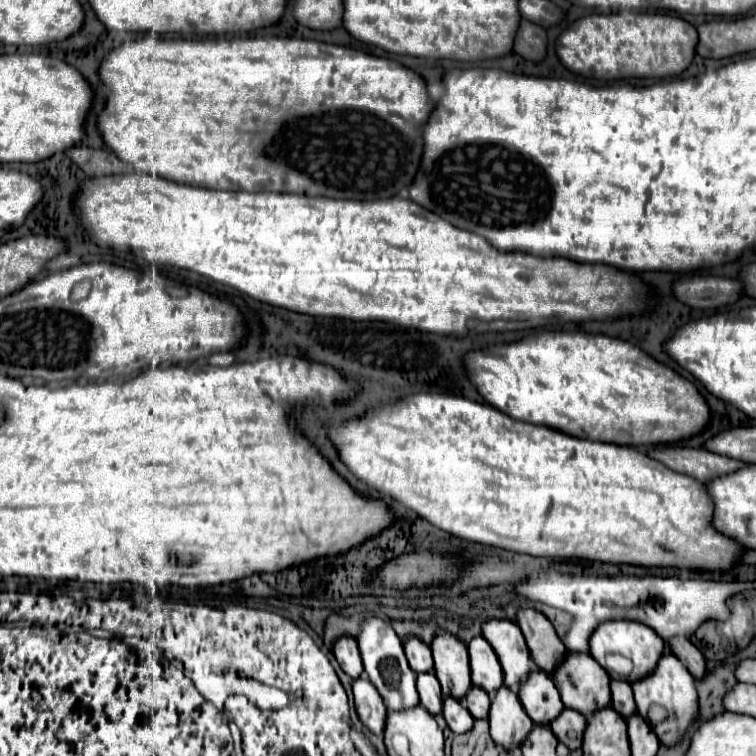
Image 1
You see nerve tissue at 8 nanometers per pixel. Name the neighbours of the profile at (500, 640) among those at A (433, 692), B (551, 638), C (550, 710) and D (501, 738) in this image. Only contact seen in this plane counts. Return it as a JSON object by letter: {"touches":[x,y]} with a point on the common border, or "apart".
{"A":"apart","B":{"touches":[527,645]},"C":{"touches":[524,680]},"D":{"touches":[510,689]}}

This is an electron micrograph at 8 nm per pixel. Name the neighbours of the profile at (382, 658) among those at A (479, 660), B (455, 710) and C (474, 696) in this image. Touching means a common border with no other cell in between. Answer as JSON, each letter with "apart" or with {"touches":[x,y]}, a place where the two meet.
{"A":"apart","B":"apart","C":"apart"}

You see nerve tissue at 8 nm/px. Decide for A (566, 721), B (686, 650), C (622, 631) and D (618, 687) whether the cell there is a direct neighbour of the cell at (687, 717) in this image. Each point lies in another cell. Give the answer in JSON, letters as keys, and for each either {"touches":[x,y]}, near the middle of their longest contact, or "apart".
{"A":"apart","B":{"touches":[682,663]},"C":{"touches":[654,670]},"D":{"touches":[634,698]}}

